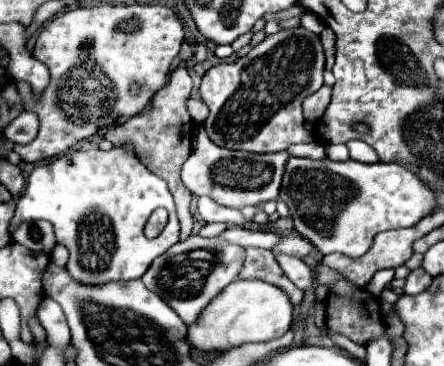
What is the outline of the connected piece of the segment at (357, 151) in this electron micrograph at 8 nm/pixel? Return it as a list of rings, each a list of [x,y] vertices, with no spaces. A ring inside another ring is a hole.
[[[351,140],[349,144],[349,152],[351,152],[351,158],[357,160],[357,162],[379,162],[379,156],[377,152],[373,152],[373,148],[369,148],[363,140]]]

